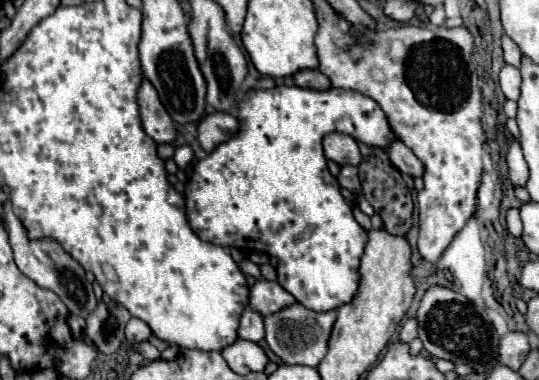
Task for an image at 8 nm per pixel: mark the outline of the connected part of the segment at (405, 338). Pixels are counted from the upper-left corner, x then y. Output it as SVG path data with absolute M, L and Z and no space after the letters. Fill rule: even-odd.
M408 319L408 321L402 325L400 341L402 341L402 343L410 343L416 335L418 335L418 323L416 323L416 319Z

